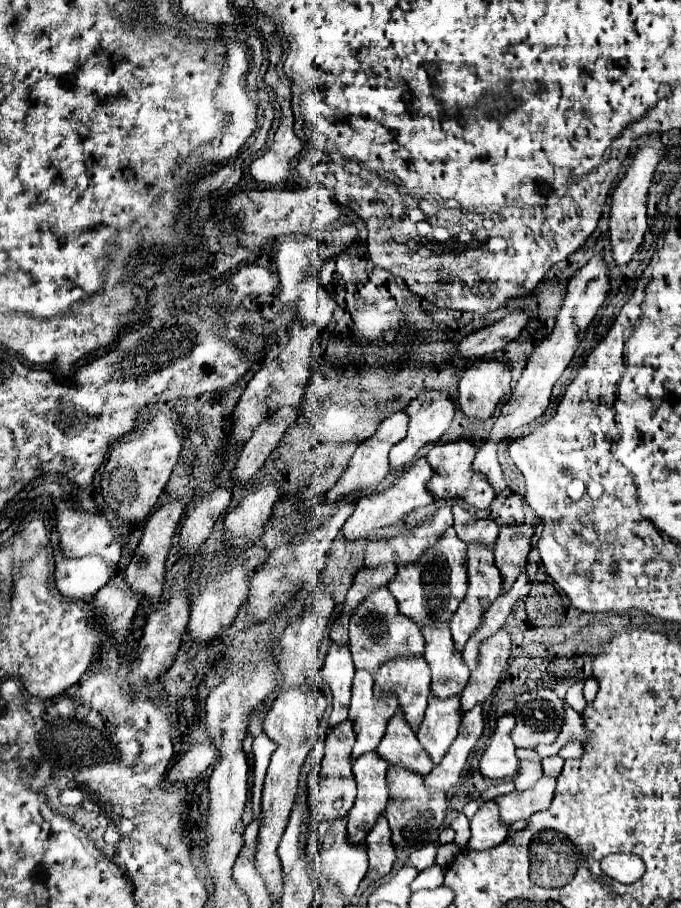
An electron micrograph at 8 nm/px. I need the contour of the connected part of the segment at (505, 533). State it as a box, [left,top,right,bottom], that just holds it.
[495,524,535,592]

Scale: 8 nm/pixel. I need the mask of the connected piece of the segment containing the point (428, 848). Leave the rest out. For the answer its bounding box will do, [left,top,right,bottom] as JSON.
[407,844,437,872]

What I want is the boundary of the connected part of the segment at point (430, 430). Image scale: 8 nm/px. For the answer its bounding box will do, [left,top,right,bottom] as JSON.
[389,390,457,470]

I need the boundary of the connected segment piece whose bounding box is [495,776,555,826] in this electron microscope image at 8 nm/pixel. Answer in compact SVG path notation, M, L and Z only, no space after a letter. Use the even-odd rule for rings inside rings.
M543 776L529 790L511 792L511 794L505 794L505 796L495 798L495 802L499 802L501 822L505 826L509 826L515 820L529 818L535 812L541 812L541 810L549 808L551 800L553 800L553 792L555 792L555 778Z

